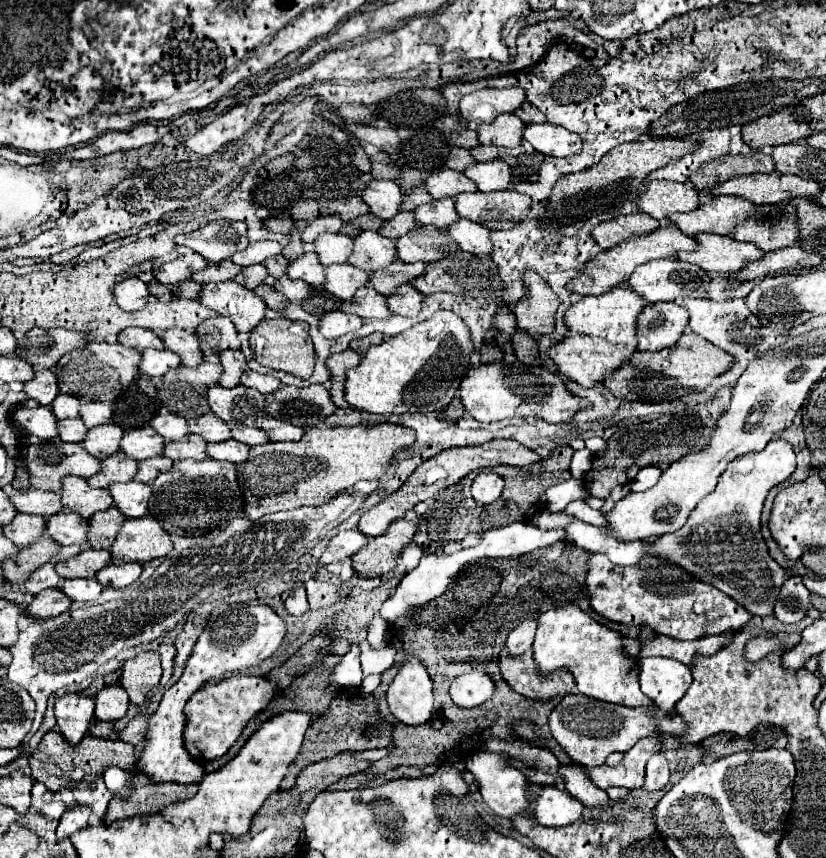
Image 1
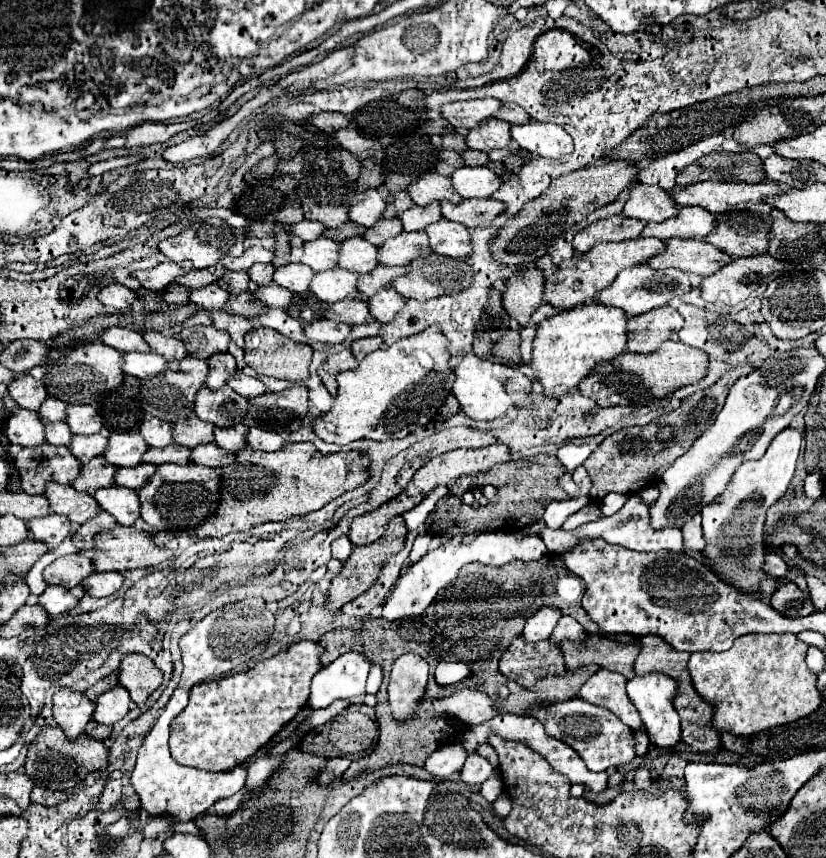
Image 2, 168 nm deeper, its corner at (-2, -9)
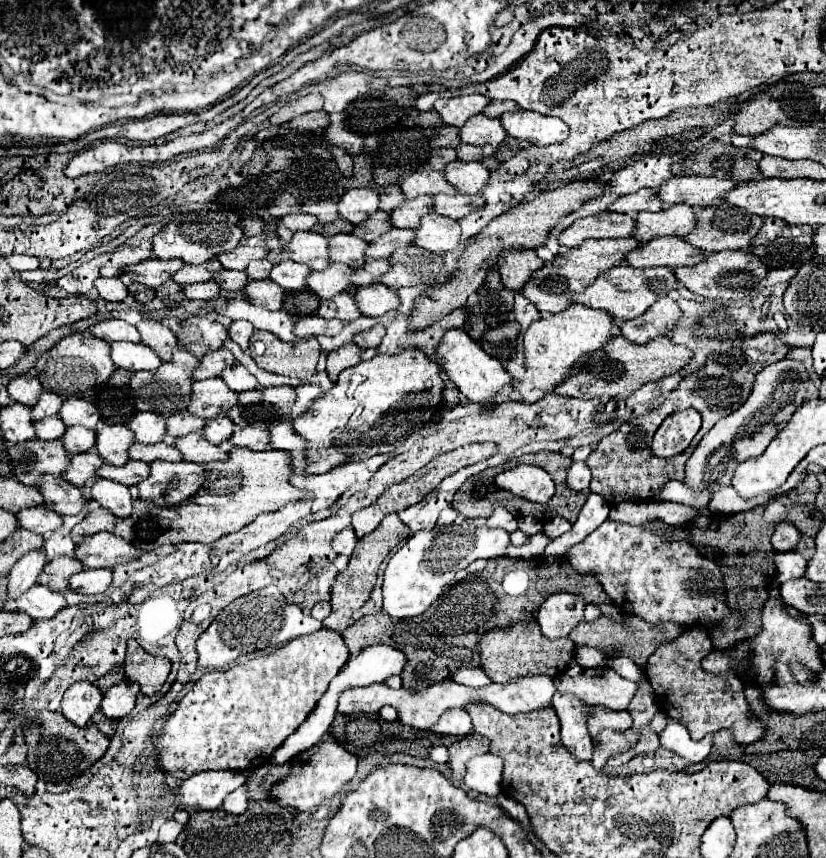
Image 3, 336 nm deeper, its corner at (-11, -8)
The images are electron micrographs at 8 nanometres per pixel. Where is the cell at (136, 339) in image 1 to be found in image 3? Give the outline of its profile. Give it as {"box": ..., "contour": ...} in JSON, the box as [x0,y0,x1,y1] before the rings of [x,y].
{"box":[89,318,141,342],"contour":[[[113,318],[113,320],[103,320],[99,324],[95,324],[93,328],[89,328],[97,338],[105,340],[105,342],[119,342],[119,340],[127,340],[127,342],[141,342],[141,336],[137,332],[135,326],[127,324],[125,320]]]}

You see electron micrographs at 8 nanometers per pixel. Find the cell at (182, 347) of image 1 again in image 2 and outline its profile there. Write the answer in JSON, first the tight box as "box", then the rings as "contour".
{"box":[142,331,188,365],"contour":[[[144,331],[142,337],[152,347],[152,351],[160,353],[166,359],[168,365],[172,365],[172,363],[178,365],[180,359],[188,355],[184,343],[180,339],[176,339],[176,337],[166,337],[166,335],[158,333],[158,331]]]}

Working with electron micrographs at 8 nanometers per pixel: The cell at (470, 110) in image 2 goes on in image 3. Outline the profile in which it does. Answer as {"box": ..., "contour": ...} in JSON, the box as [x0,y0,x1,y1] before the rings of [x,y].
{"box":[435,94,491,128],"contour":[[[469,94],[469,96],[449,98],[449,100],[437,100],[435,110],[441,114],[445,124],[461,128],[463,122],[467,122],[471,116],[481,114],[489,102],[491,98],[483,94]]]}

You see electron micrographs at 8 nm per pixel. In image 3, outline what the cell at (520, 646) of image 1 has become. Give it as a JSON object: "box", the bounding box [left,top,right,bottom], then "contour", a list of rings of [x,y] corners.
{"box":[537,592,587,640],"contour":[[[563,592],[553,594],[541,604],[537,622],[549,640],[565,638],[581,622],[585,606],[587,604],[581,596],[563,594]]]}

